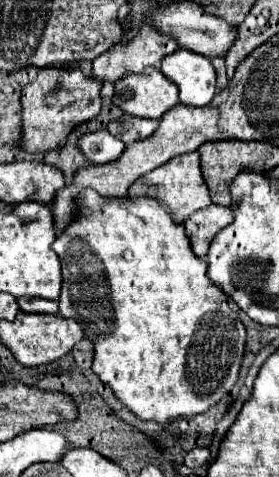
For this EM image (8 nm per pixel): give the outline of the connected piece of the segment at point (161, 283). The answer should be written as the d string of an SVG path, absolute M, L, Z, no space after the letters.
M86 188L82 190L76 198L76 216L74 220L58 234L54 240L54 252L60 256L62 262L62 294L60 294L60 314L64 318L76 318L84 326L84 334L88 340L94 342L94 362L92 370L100 376L104 384L108 384L114 394L142 420L156 420L160 424L172 422L174 418L188 418L200 412L208 412L212 406L216 406L234 386L240 364L242 364L242 354L244 354L244 342L246 342L246 330L244 324L240 322L238 314L230 308L228 296L206 276L206 262L200 260L190 246L190 238L184 230L184 224L176 222L160 204L158 198L150 196L124 196L124 198L104 198L96 190Z

